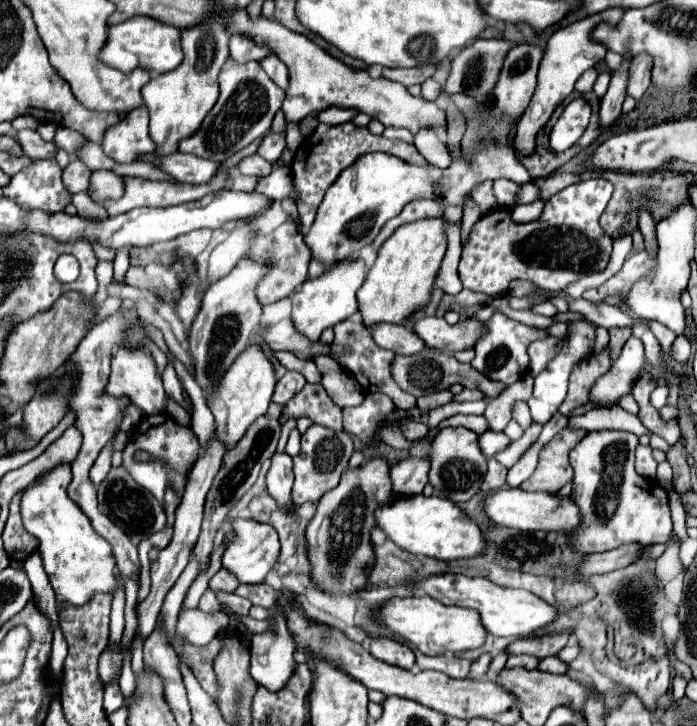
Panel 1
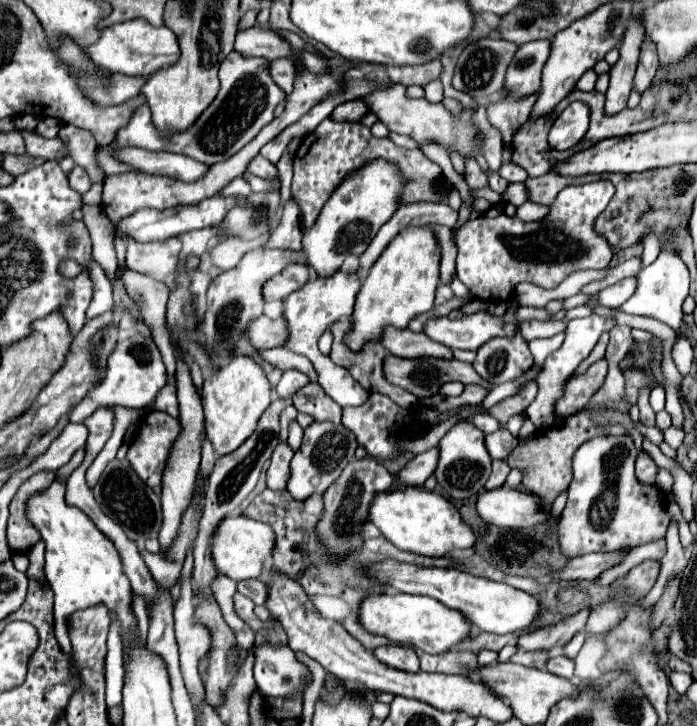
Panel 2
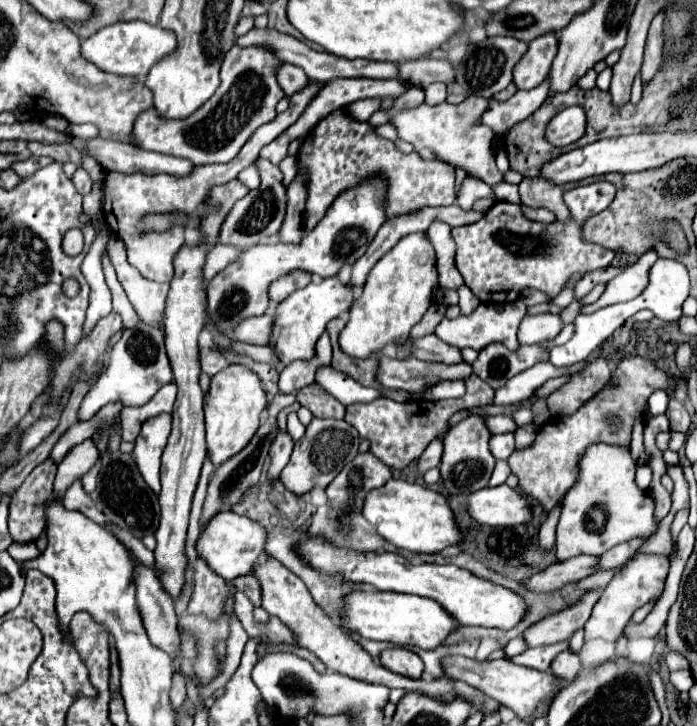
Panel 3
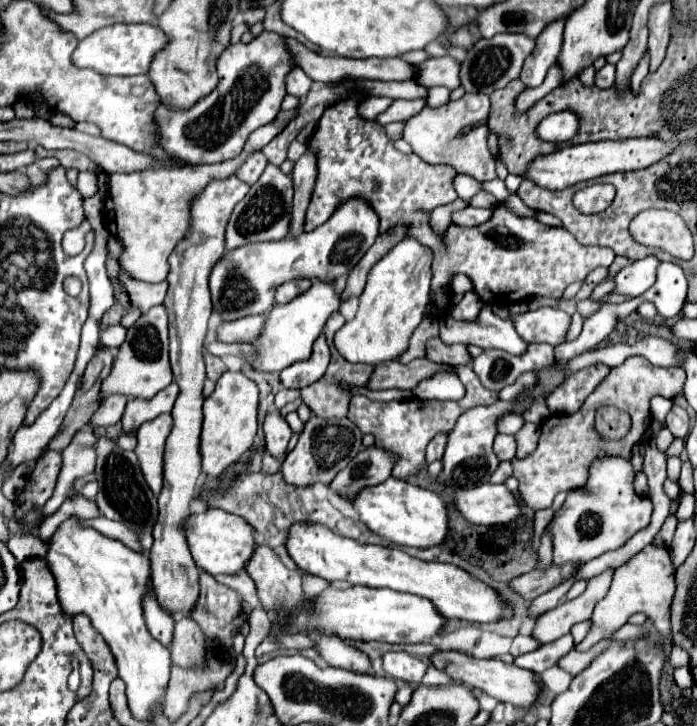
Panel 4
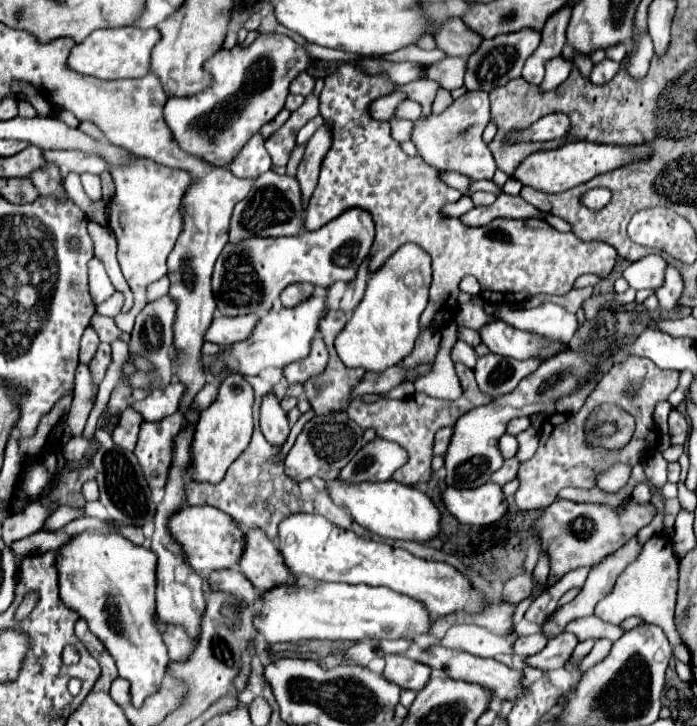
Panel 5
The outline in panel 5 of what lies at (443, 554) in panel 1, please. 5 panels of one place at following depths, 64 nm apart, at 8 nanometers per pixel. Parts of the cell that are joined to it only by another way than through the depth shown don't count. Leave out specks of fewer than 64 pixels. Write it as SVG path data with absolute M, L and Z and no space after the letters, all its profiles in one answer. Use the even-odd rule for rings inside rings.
M332 480L328 482L328 486L330 486L330 498L336 504L346 506L352 512L352 518L360 526L364 526L366 530L372 530L382 538L426 544L440 534L442 514L438 506L430 496L426 496L422 490L414 486L406 486L396 480L360 482L360 484L342 484L338 480Z

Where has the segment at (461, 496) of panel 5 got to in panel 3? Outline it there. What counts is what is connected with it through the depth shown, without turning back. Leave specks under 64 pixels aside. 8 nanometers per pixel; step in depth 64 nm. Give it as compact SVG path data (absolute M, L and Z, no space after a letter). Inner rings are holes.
M500 484L496 488L482 488L468 498L470 516L486 526L518 526L532 520L528 502L518 490Z

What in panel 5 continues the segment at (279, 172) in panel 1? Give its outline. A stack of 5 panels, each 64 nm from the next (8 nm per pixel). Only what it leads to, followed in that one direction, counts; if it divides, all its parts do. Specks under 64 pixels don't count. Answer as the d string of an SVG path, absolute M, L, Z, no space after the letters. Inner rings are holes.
M254 136L248 140L248 144L240 150L240 154L232 160L232 166L230 166L230 170L238 178L252 178L252 180L256 180L260 174L264 174L270 168L272 168L272 162L264 148L264 142Z

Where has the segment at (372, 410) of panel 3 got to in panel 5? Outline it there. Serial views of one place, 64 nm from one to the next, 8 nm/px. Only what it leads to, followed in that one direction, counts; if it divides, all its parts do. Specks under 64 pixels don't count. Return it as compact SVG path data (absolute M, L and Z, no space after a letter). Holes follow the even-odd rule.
M456 364L456 374L460 378L460 384L464 388L464 394L458 398L458 400L436 400L436 398L430 398L426 394L414 394L412 398L408 400L376 400L372 404L364 402L362 398L352 398L346 414L362 428L362 430L376 430L376 436L382 438L382 440L390 440L390 442L396 442L400 446L406 448L408 452L408 462L398 468L394 472L394 480L400 482L400 484L418 484L418 482L426 482L430 480L432 476L432 468L430 468L430 462L432 462L432 440L434 440L434 434L440 430L440 428L446 428L446 426L454 426L456 420L472 410L472 408L478 408L482 404L488 404L492 400L492 396L484 396L474 380L474 372L464 366L464 364Z

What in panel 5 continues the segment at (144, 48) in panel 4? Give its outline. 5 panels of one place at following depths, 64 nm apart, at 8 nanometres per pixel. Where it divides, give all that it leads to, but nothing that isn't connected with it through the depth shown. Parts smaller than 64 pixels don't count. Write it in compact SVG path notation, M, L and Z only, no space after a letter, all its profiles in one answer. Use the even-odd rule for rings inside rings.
M120 26L120 28L104 28L92 32L84 42L76 44L70 52L68 66L76 72L84 72L102 80L118 80L118 78L142 78L150 72L150 52L160 42L158 28L136 28L136 26Z

